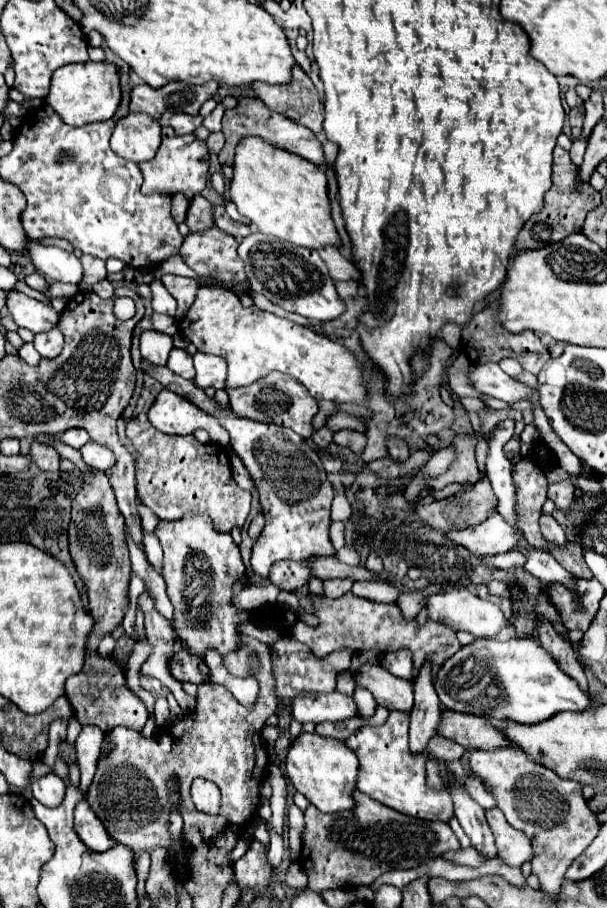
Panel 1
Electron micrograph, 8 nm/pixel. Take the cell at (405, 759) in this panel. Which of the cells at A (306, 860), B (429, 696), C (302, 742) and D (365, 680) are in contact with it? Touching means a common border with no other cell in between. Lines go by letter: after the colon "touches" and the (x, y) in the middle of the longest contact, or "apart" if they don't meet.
A: touches (398, 810)
B: touches (408, 739)
C: touches (357, 760)
D: touches (400, 710)

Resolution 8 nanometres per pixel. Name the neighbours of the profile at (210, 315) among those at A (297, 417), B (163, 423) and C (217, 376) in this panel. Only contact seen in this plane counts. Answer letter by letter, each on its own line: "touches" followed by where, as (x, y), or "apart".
A: touches (285, 374)
B: apart
C: touches (223, 358)

